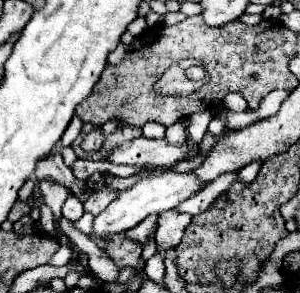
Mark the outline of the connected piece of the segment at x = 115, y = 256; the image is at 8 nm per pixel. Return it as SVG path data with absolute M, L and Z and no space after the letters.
M124 233L116 235L116 237L108 237L108 257L118 265L118 267L134 267L134 269L142 269L144 261L140 259L142 253L142 245L136 241L126 239Z

